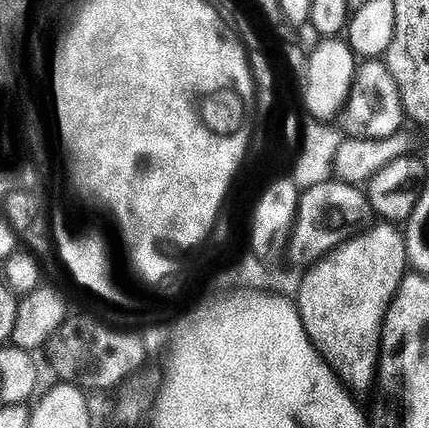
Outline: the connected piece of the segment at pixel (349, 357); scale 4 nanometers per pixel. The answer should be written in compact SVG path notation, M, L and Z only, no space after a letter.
M391 223L377 224L326 254L298 286L300 320L314 349L353 393L373 390L377 382L384 318L410 267L405 232Z

